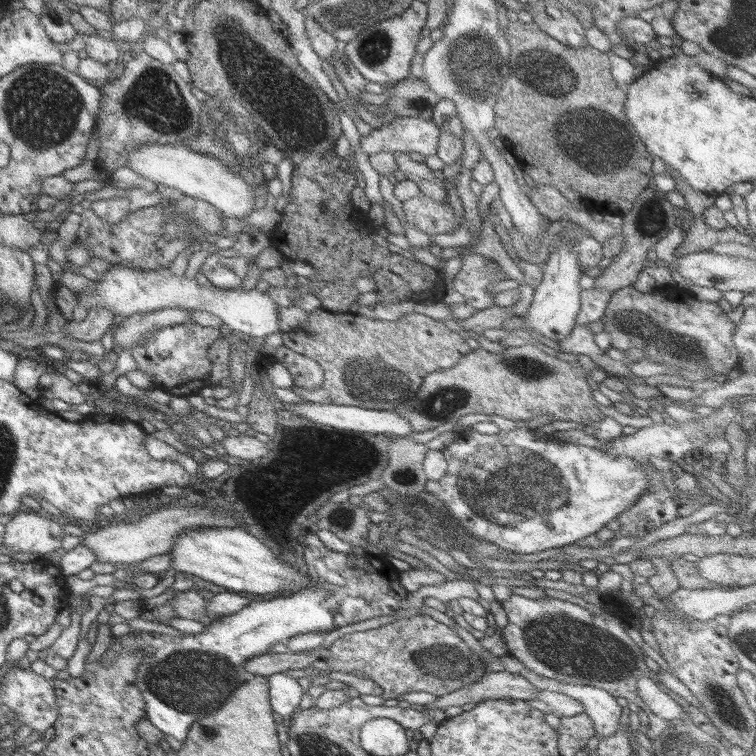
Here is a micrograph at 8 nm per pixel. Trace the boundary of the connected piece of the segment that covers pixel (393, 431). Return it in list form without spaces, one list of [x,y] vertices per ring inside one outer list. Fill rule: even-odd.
[[[307,401],[302,404],[284,403],[284,407],[294,415],[303,416],[310,422],[335,429],[389,437],[411,434],[409,422],[390,410],[367,410],[358,406],[316,404]]]

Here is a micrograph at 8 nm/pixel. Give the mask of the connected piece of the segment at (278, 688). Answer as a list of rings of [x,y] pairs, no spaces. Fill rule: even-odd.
[[[277,673],[268,678],[269,701],[273,711],[283,718],[290,719],[291,714],[301,703],[304,690],[295,680],[286,674]]]

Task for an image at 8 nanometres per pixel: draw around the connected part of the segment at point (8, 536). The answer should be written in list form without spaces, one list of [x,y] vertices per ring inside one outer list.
[[[27,510],[24,513],[12,515],[12,519],[5,524],[3,544],[12,552],[24,552],[24,554],[44,555],[53,552],[61,547],[61,540],[64,536],[62,524],[54,519],[48,519],[41,513]]]

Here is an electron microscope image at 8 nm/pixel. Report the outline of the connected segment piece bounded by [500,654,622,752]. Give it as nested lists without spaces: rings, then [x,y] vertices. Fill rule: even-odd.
[[[506,654],[500,657],[500,662],[504,666],[504,670],[509,674],[516,674],[516,676],[522,676],[524,680],[528,680],[532,686],[540,691],[549,691],[554,693],[562,693],[575,698],[578,702],[581,702],[584,707],[584,713],[586,713],[593,722],[595,732],[594,737],[590,739],[587,743],[587,747],[590,750],[596,752],[598,749],[598,736],[602,736],[603,739],[609,738],[616,734],[616,731],[619,729],[619,720],[622,714],[622,708],[616,702],[616,698],[613,697],[610,693],[606,693],[604,690],[594,688],[594,686],[582,686],[576,684],[564,684],[564,682],[558,682],[558,680],[553,680],[552,678],[545,678],[534,672],[528,671],[516,658],[513,658],[512,655]],[[598,734],[598,736],[596,736]]]

